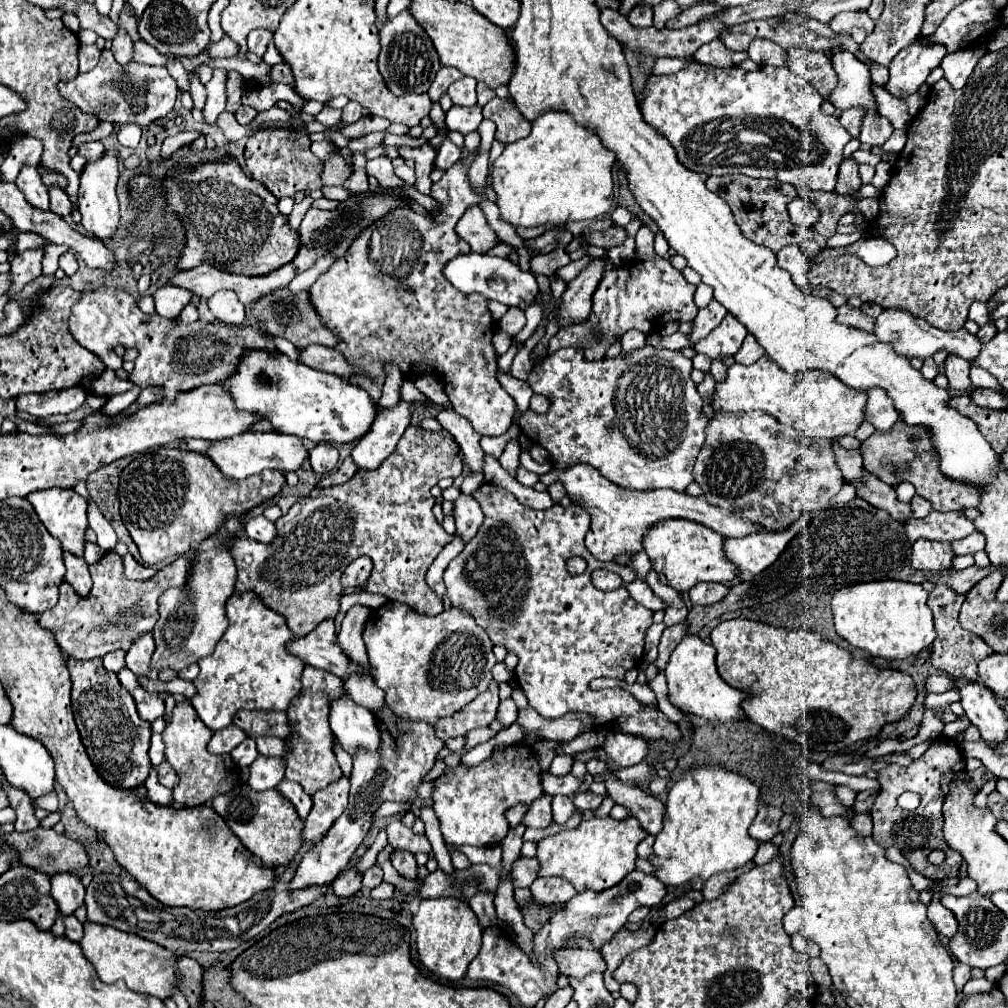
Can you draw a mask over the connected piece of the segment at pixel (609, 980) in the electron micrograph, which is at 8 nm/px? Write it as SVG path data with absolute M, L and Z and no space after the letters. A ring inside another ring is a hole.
M651 925L649 929L621 929L617 931L617 935L603 945L601 949L601 957L605 959L607 963L607 971L603 973L605 975L605 987L613 993L613 991L620 990L620 983L617 983L613 979L613 971L619 967L619 953L621 955L627 955L639 947L647 947L655 937L655 927Z

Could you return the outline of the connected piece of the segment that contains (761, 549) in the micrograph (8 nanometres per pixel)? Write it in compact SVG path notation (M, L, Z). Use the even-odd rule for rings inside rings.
M803 513L787 531L781 533L751 533L743 539L725 539L727 557L741 569L739 579L751 581L755 575L771 567L787 547L789 539L793 539L798 531L807 527L816 514Z

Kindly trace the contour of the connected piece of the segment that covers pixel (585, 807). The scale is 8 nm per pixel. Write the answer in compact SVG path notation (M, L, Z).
M585 791L585 793L581 793L581 795L577 795L573 799L573 803L575 803L575 807L579 811L595 811L601 805L601 801L603 801L603 797L601 795L593 795L591 791Z

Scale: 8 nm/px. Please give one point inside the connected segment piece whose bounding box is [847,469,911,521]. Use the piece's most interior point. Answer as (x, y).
(869, 488)

